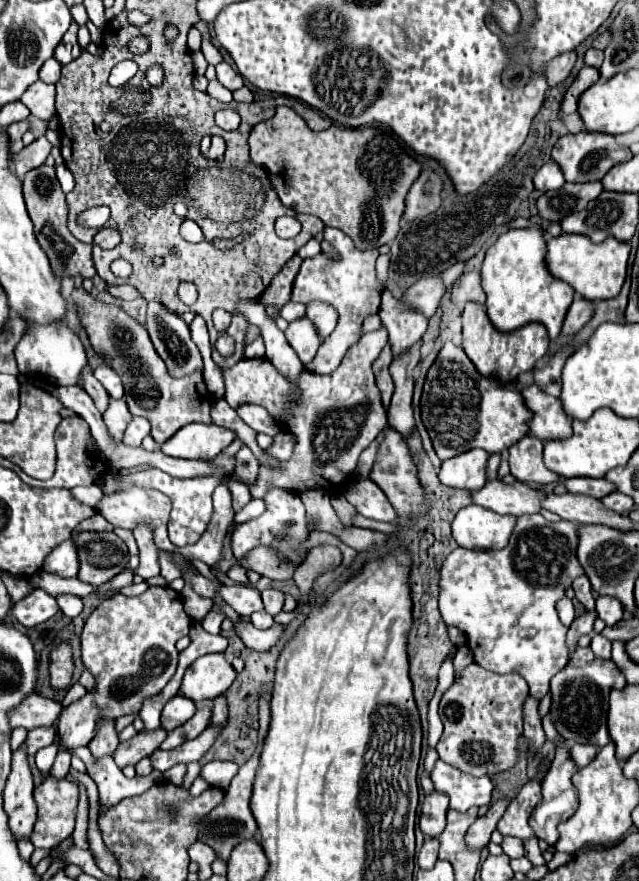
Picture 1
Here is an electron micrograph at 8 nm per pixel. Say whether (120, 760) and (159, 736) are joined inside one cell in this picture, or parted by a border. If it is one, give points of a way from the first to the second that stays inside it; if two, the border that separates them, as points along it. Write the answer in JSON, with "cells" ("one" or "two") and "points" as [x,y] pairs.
{"cells":"one","points":[[138,745]]}

